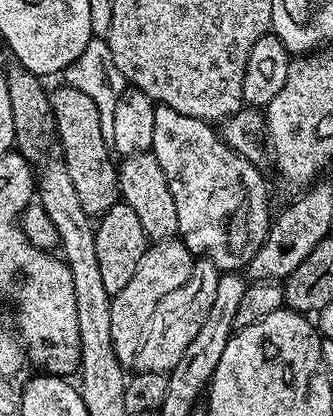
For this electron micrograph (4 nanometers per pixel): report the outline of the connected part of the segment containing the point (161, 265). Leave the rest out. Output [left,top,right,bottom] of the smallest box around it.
[109,238,195,366]

